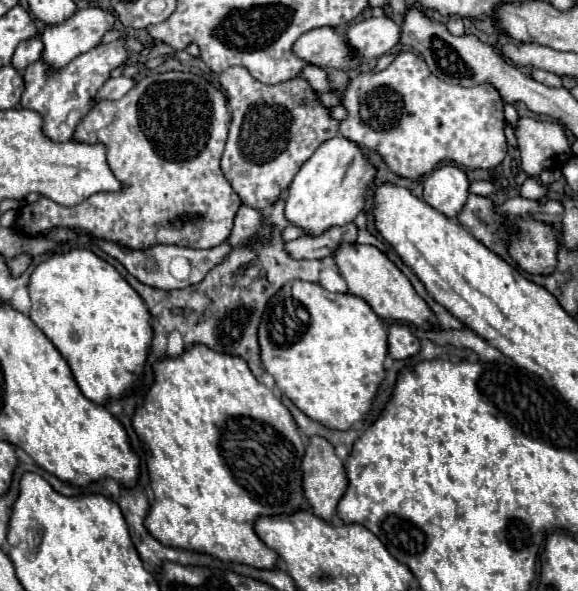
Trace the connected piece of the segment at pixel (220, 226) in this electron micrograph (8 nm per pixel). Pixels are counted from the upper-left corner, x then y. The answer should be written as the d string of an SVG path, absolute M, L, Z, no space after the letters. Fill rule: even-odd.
M154 72L154 74L142 76L136 82L136 86L126 96L122 96L120 100L102 100L102 102L98 102L86 114L86 120L82 120L82 124L78 126L78 132L74 132L74 136L72 136L72 138L82 140L82 142L102 142L102 144L106 144L108 146L108 164L110 164L112 172L116 174L116 178L124 184L124 188L120 192L114 192L114 194L94 194L94 196L86 198L84 202L80 202L76 206L60 206L60 204L52 202L50 198L38 198L34 204L24 204L20 208L20 212L18 212L20 214L20 218L18 218L20 232L36 236L36 234L44 234L48 228L54 228L54 226L68 226L68 228L78 228L78 232L92 234L96 238L118 242L120 246L126 246L126 248L132 248L132 250L148 248L148 246L154 246L154 244L176 244L176 246L190 246L190 248L212 248L212 246L222 244L230 236L234 216L236 216L236 212L238 212L238 208L242 204L240 196L232 190L230 182L224 178L222 168L220 168L220 158L222 158L222 152L224 152L224 146L226 146L230 120L232 120L232 114L230 114L228 100L226 100L224 92L220 88L212 86L202 76L196 76L196 74L190 74L190 72L162 72L162 74ZM182 216L196 216L196 220L190 220L190 222L182 224L180 222Z

